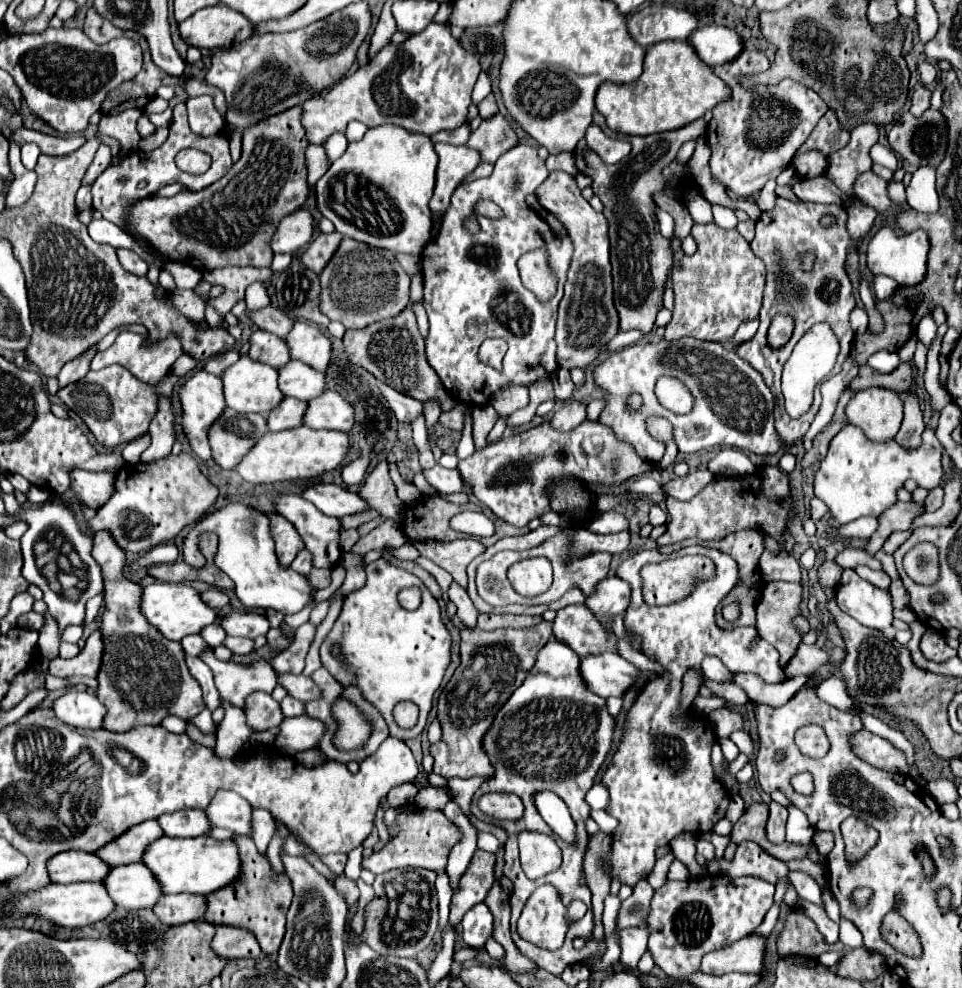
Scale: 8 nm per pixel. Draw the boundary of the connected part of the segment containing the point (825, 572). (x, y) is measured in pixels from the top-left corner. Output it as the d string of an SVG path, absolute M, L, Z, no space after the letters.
M825 561L817 569L817 573L819 573L819 583L821 583L823 591L827 593L829 599L833 599L835 597L835 587L837 587L839 577L841 577L841 567L835 565L835 561Z

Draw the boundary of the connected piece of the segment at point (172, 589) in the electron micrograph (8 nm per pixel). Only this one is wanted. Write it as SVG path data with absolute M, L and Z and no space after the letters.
M157 581L153 585L147 585L141 593L139 605L141 605L143 617L147 617L147 621L151 621L151 625L155 625L155 629L159 629L159 633L163 633L163 637L171 641L181 641L185 635L199 633L203 627L211 625L217 617L217 613L201 601L199 593L185 583Z

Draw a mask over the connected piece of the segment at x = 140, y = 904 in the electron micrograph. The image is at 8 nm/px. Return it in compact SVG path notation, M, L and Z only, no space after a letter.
M143 863L119 865L101 883L115 905L123 909L151 909L161 895L153 873Z

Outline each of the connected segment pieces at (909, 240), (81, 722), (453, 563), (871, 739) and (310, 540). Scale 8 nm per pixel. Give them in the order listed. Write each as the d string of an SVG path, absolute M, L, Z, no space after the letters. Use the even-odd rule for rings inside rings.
M881 227L869 239L867 247L867 265L875 275L887 275L895 279L899 285L917 285L923 281L927 271L927 255L929 255L929 237L919 229L913 233L897 235L893 227Z
M67 691L53 701L55 715L73 727L101 727L105 707L93 693Z
M457 539L457 541L407 541L413 545L423 557L431 559L435 565L443 567L453 579L467 589L467 565L475 559L475 555L483 553L483 545L475 539Z
M859 729L859 731L851 733L849 741L851 741L851 751L859 759L867 761L869 765L883 769L883 771L891 771L891 773L907 773L905 755L901 751L897 751L883 737L873 735L865 729Z
M281 495L275 503L277 511L295 525L297 533L301 535L305 549L313 555L313 567L317 569L333 569L339 561L341 561L341 547L339 547L339 519L329 517L319 513L319 509L315 509L315 505L311 505L309 501L303 501L303 497L297 495Z

